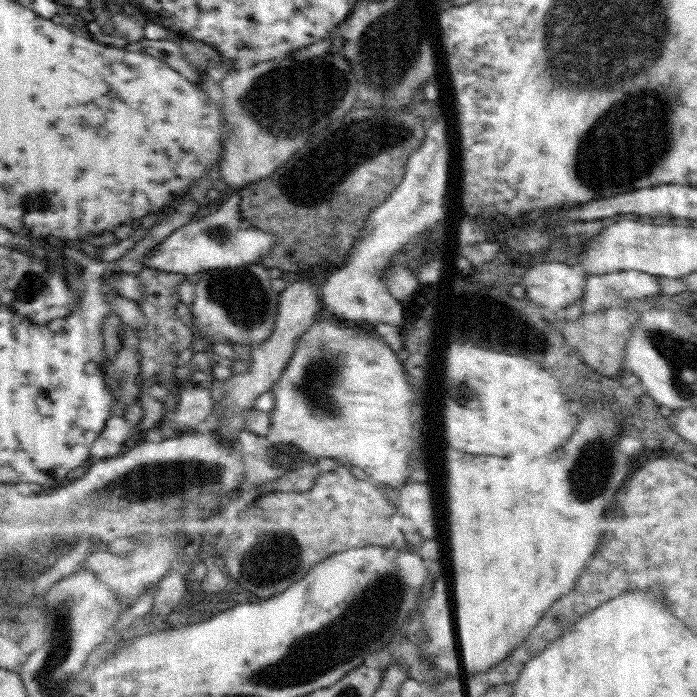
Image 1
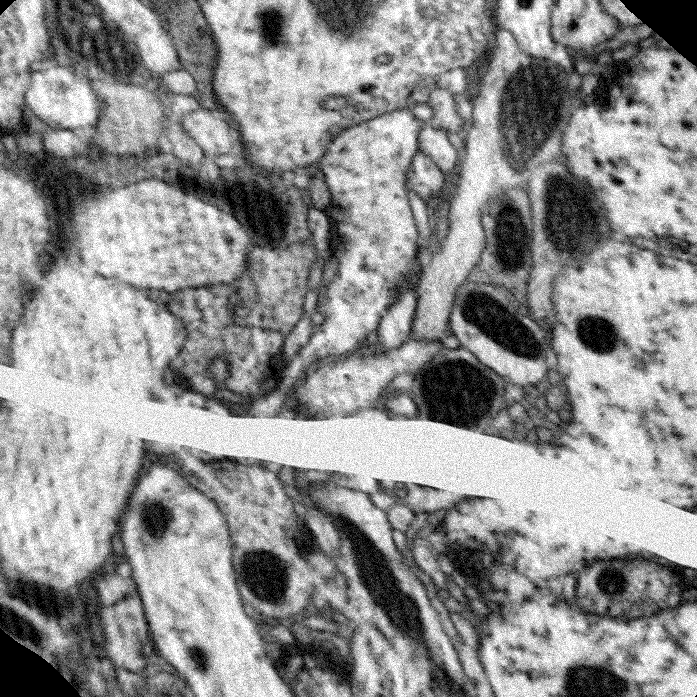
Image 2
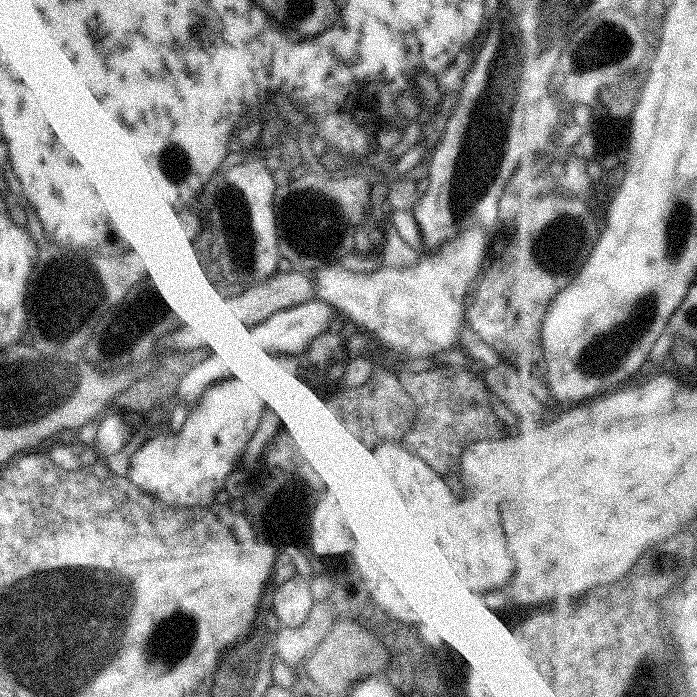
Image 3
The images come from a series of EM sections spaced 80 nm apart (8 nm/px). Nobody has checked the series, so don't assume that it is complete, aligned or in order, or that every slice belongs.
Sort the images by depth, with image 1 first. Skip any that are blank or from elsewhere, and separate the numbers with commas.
1, 3, 2

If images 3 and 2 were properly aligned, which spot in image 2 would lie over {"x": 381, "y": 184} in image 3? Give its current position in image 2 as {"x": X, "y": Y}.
{"x": 428, "y": 514}

